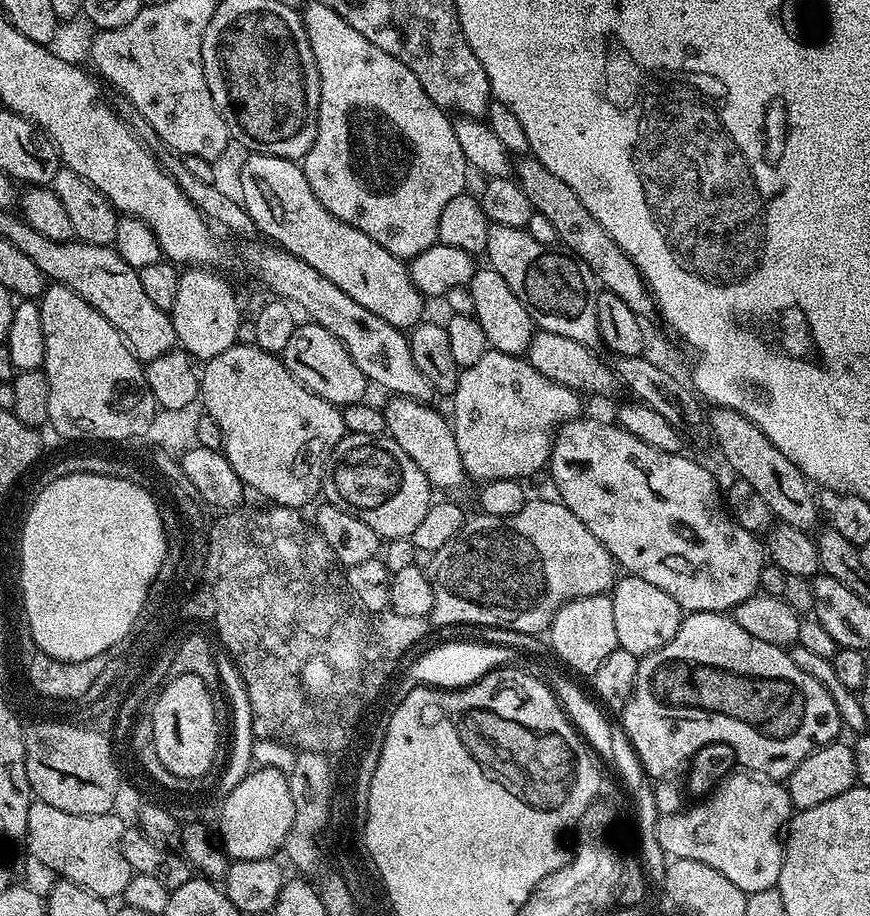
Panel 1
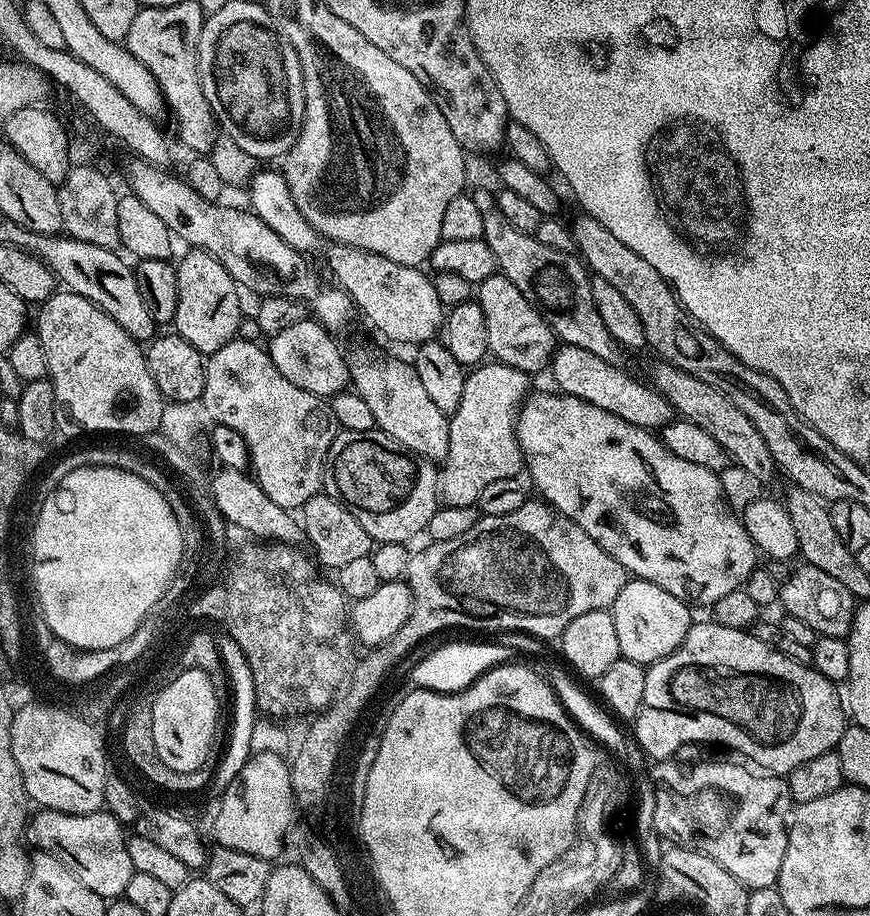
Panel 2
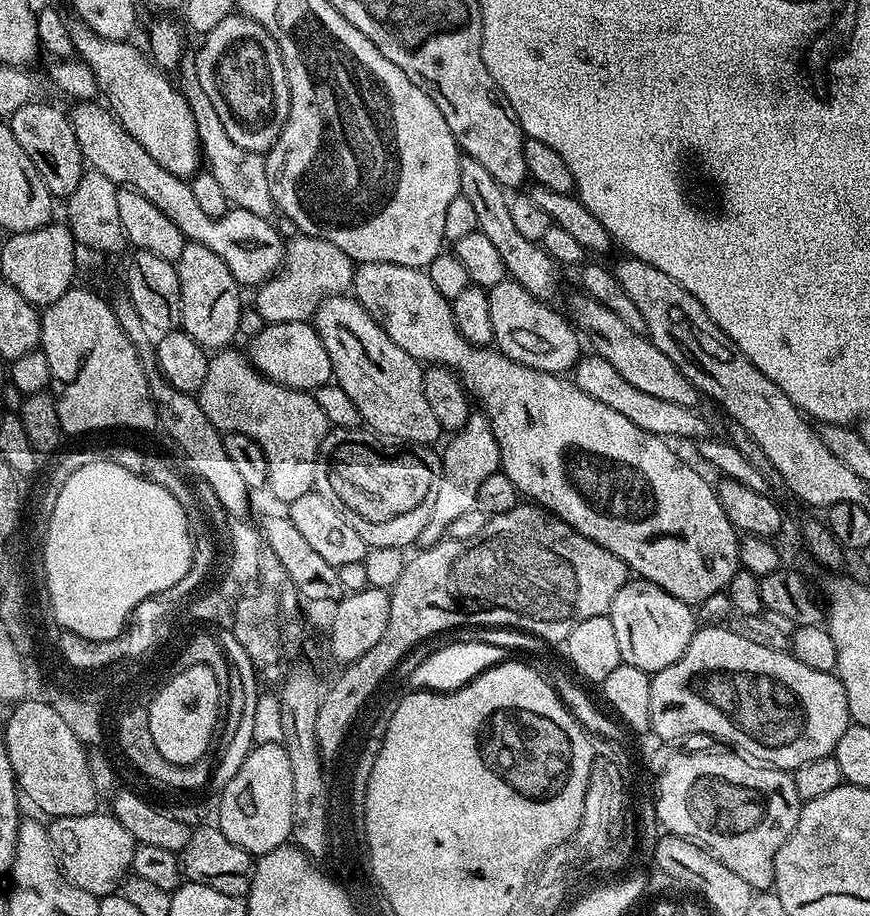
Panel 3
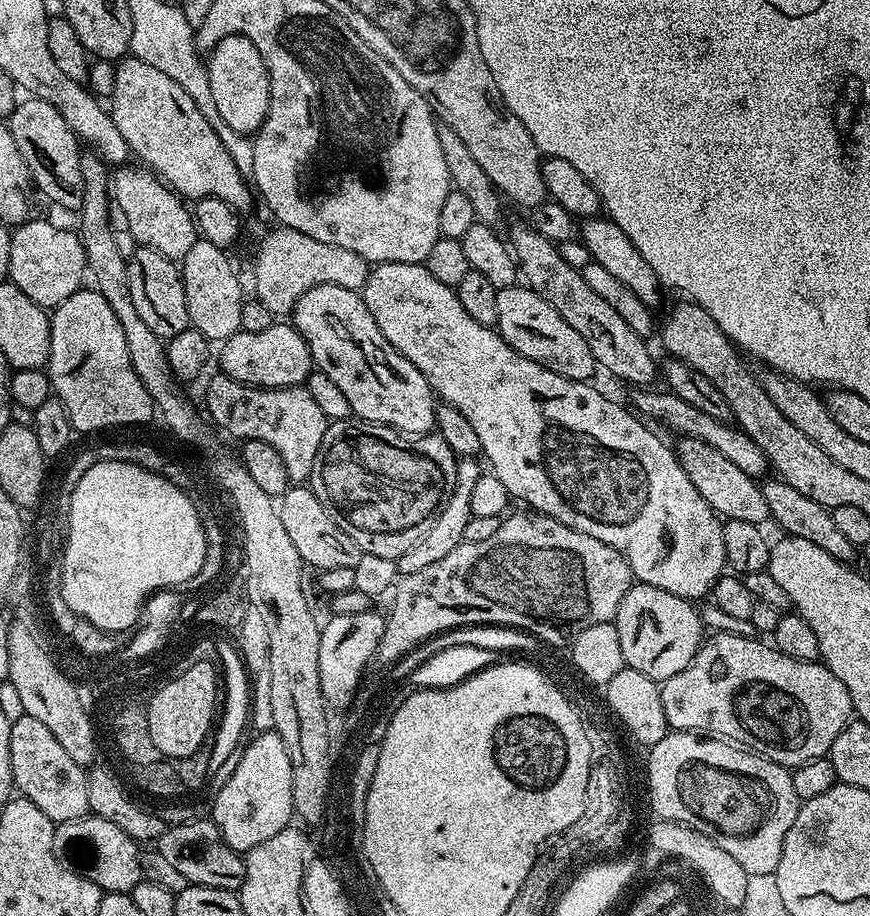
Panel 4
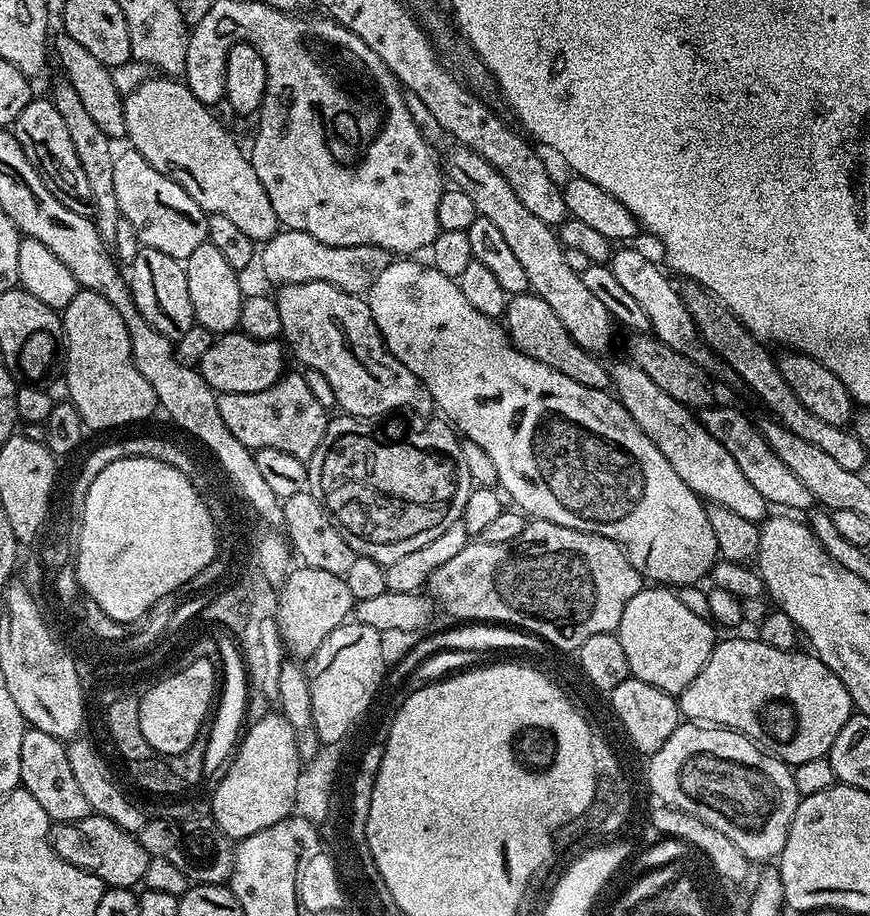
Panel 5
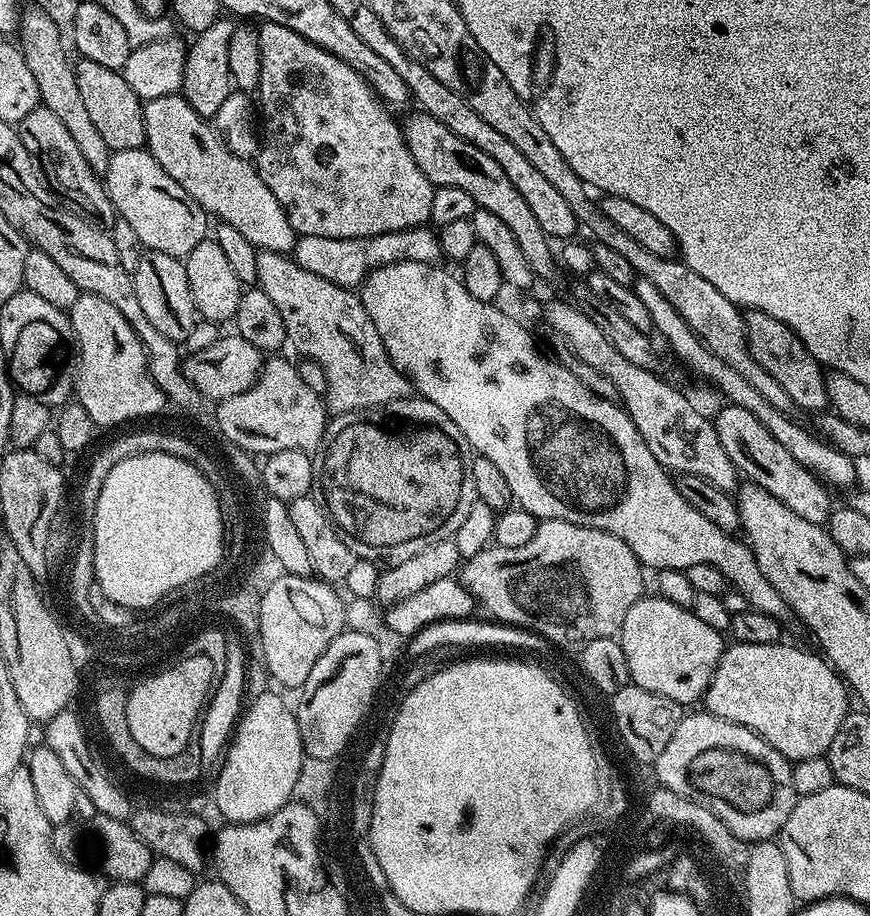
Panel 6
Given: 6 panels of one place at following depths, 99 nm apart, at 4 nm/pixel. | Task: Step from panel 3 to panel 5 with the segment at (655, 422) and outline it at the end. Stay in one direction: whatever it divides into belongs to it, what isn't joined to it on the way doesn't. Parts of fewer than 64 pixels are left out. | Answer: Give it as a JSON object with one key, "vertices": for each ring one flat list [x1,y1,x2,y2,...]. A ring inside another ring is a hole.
{"vertices":[[713,406,699,409,698,415,706,426,706,430,710,430,710,434,714,434,714,438,718,438,718,442,722,442,722,446,726,446,730,458,734,458,734,462,738,462,742,474,746,474,746,478,753,484,754,490,758,490,758,494,762,494,762,498,766,498,769,505,776,507,777,504,780,507,777,509,791,510,796,514,800,514,803,508,811,509,813,507,814,501,810,490,806,490,806,486,802,486,802,482,798,482,797,476,786,467,786,462,782,462,782,458,778,458,778,454,774,454,774,450,770,450,759,427,755,423,751,424,738,409]]}

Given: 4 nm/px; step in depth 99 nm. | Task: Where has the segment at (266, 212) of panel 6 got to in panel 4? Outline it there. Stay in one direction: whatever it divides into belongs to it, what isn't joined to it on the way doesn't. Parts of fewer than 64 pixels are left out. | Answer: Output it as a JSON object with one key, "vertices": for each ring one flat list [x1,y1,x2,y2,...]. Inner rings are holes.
{"vertices":[[129,54,123,57,114,68,110,111,114,118,114,126,118,126,122,138,126,138,129,153,135,159,137,156,141,160,137,160,141,165,151,169,181,197,195,202,201,200,203,196,213,196,222,198,222,202,230,202,230,206,241,214,253,211,252,196,254,200,254,192,248,184,249,181,240,173,238,166,234,166,234,158,230,158,226,146,222,146,222,142,218,138,218,134,214,134,210,122,206,122,206,118,202,118,202,110,198,110,194,98,190,98,190,94,186,94,186,90,182,90,182,86,178,86,178,82,166,78,166,74,162,74,162,70,149,66,134,55]]}

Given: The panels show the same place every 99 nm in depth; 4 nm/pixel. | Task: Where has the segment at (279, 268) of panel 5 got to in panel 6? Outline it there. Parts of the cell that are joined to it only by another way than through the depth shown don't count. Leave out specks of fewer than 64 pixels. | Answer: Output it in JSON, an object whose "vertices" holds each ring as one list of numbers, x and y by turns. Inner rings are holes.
{"vertices":[[428,226,394,230,366,238,300,236,294,249,294,259,298,262,298,266,310,270,310,274,318,274,318,278,326,278,326,282,334,282,338,286,353,290,359,289,364,279,376,268,407,260,436,264,441,256,440,237]]}

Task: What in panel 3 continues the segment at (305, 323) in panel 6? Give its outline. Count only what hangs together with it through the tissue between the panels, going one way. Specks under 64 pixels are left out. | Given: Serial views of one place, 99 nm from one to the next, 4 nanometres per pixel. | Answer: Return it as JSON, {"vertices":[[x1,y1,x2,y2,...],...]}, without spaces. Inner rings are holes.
{"vertices":[[341,294,322,301,314,313,314,327,322,338,322,346,326,346,326,354,330,354,334,383,346,390,347,396,354,401,354,406,358,406,361,421,371,431,389,441,403,442,409,446,432,446,437,443,435,440,442,436,442,429,438,418,434,418,434,410,430,410,430,402,426,402,426,390,422,390,424,368,421,361,406,354,402,346,394,343,355,295]]}

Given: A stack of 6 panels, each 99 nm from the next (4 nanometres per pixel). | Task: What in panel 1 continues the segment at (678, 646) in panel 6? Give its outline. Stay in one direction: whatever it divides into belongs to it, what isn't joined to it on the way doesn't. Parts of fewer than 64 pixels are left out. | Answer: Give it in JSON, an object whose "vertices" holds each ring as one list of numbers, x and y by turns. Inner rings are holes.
{"vertices":[[624,574,615,581,610,592,614,606,614,627,618,630,618,642,621,648,630,650,630,654,641,658,657,652,674,634,678,634,682,609,670,594,658,590,658,586,650,586,642,578]]}

